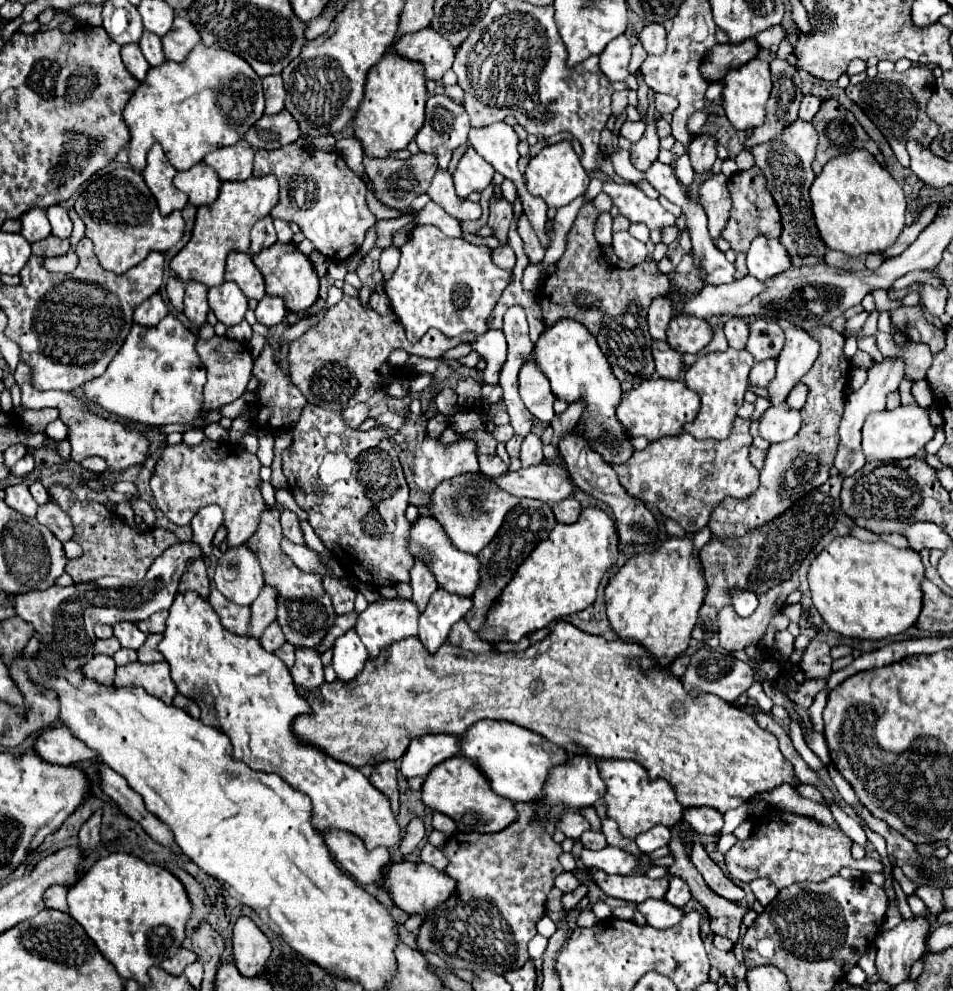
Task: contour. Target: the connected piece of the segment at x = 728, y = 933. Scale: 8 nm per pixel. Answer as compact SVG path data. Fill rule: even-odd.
M672 829L672 843L670 843L670 853L674 855L674 865L670 865L670 875L682 877L690 891L692 897L698 899L710 913L710 927L716 935L728 937L734 945L740 939L740 923L744 913L748 911L746 907L732 903L720 895L716 895L702 879L702 875L696 871L696 867L692 867L692 861L688 859L688 855L684 853L682 841L678 837L678 831Z

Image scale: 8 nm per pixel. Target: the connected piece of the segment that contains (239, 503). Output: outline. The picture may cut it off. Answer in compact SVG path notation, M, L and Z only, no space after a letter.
M204 439L200 445L188 447L184 443L166 447L156 461L150 477L150 489L162 513L176 525L188 525L192 515L210 503L216 503L224 511L224 525L228 529L228 545L248 541L266 511L266 501L260 493L260 461L254 453L246 451L238 443L216 443Z

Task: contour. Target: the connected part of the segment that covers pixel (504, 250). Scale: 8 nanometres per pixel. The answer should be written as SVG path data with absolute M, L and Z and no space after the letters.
M498 247L492 251L492 261L496 267L504 269L504 271L512 271L514 269L514 263L516 263L516 257L514 257L514 251L512 247Z

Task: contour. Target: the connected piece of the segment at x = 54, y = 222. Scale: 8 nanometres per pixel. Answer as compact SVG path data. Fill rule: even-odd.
M52 205L52 207L46 209L46 213L48 213L50 225L52 225L52 233L56 237L62 237L62 239L70 237L70 233L72 233L72 221L68 217L68 211L62 205Z

